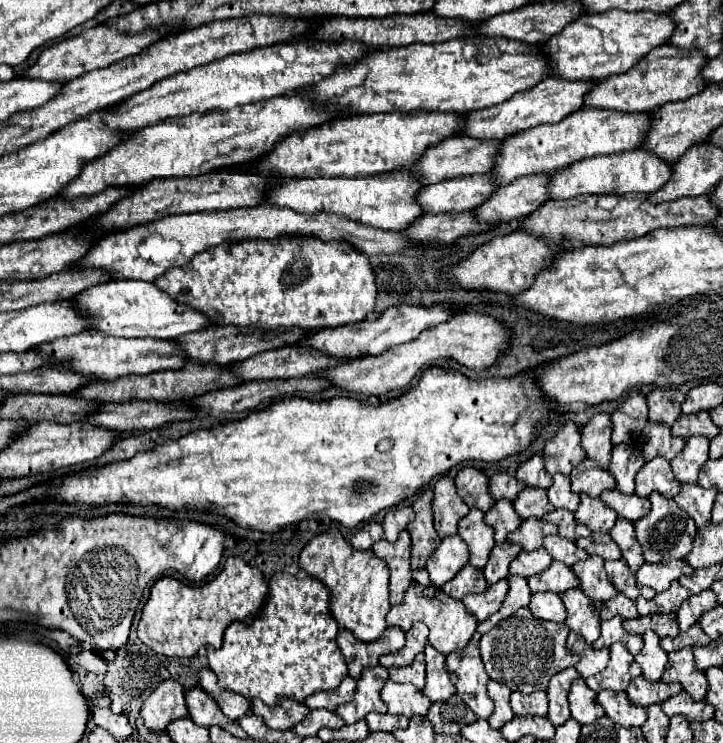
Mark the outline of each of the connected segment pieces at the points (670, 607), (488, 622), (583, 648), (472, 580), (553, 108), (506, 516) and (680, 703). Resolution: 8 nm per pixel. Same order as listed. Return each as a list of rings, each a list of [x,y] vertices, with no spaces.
[[[677,581],[671,583],[671,587],[663,593],[657,593],[653,599],[645,599],[639,597],[635,599],[637,611],[641,615],[651,615],[651,613],[675,613],[681,603],[691,595],[691,591],[687,591],[685,587],[681,587]]]
[[[509,577],[509,593],[501,605],[501,609],[491,615],[489,619],[485,619],[483,623],[479,623],[477,631],[481,635],[485,635],[489,629],[495,627],[495,623],[499,623],[503,617],[509,617],[513,615],[519,607],[525,607],[529,605],[529,599],[531,599],[531,591],[527,587],[527,579],[525,577]]]
[[[571,633],[569,635],[569,649],[579,657],[579,663],[575,665],[577,673],[587,679],[599,671],[603,671],[607,667],[609,661],[609,649],[593,649],[591,645],[587,645],[583,641],[583,637]]]
[[[465,565],[447,585],[441,587],[449,597],[463,599],[467,593],[483,593],[487,589],[487,581],[481,573],[481,569]]]
[[[555,77],[543,79],[533,89],[519,93],[519,95],[507,99],[505,103],[499,103],[499,105],[487,107],[487,109],[479,109],[479,111],[471,111],[467,115],[467,127],[463,129],[465,131],[463,135],[477,137],[477,139],[503,139],[513,133],[527,131],[527,129],[543,125],[543,123],[559,123],[561,119],[565,119],[567,115],[571,115],[583,107],[583,95],[587,95],[587,91],[591,91],[591,83],[593,81],[567,83],[567,79],[555,79]]]
[[[499,499],[487,513],[485,523],[495,529],[495,543],[505,543],[507,533],[515,531],[521,525],[521,517],[515,513],[513,503],[507,499]]]
[[[681,691],[679,695],[667,699],[661,707],[663,711],[673,717],[673,715],[685,715],[689,721],[699,721],[699,713],[703,711],[703,707],[707,705],[707,702],[703,701],[693,701],[691,695],[687,695],[685,691]]]

